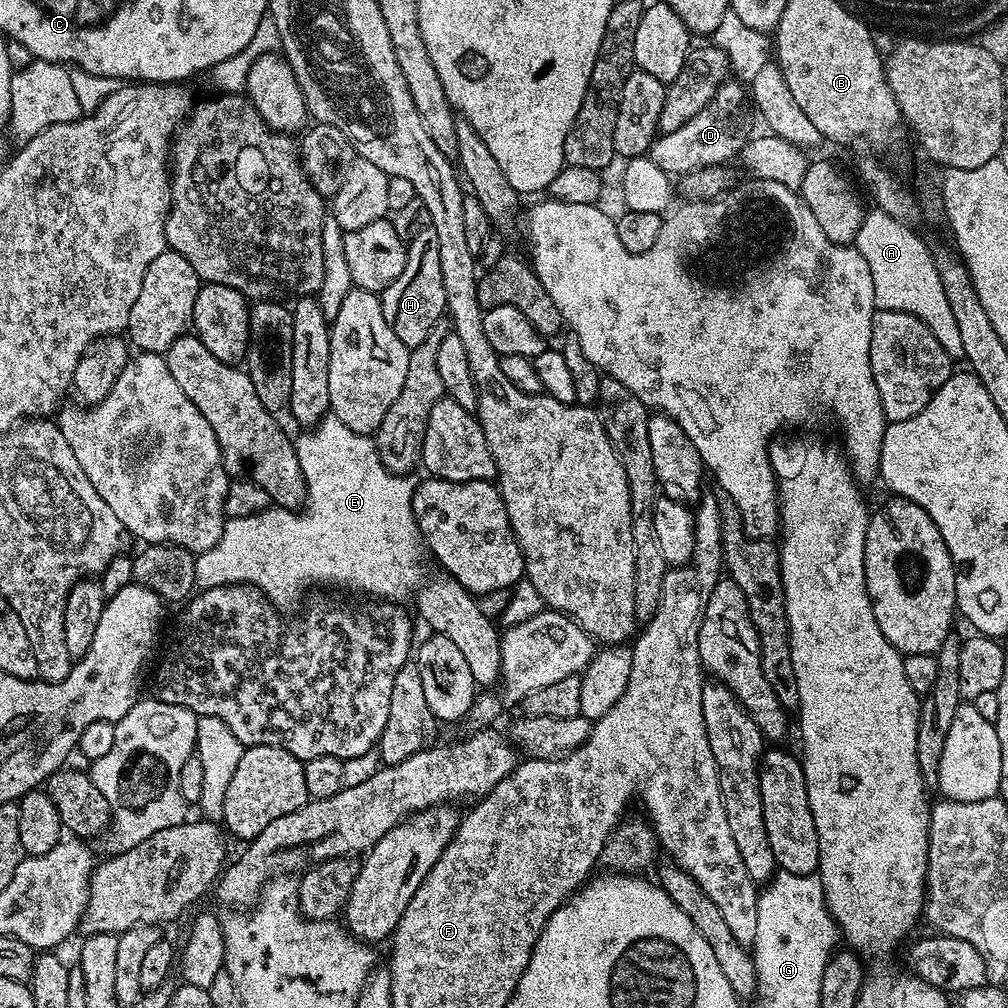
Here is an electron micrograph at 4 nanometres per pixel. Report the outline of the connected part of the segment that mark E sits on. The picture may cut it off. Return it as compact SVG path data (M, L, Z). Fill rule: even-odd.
M329 414L325 416L311 430L301 432L304 433L300 437L297 435L294 443L296 445L296 453L298 454L298 462L302 466L302 474L306 478L306 486L308 487L308 499L303 505L302 510L273 506L267 508L264 512L250 514L246 518L225 519L222 538L218 538L218 542L214 542L214 546L210 550L206 550L196 556L196 565L194 566L196 588L203 590L205 588L226 586L227 584L251 584L253 588L259 588L261 594L275 608L281 610L288 610L287 608L294 607L299 602L300 595L311 584L333 584L336 588L349 588L352 592L365 592L368 598L379 598L384 602L404 602L404 599L408 595L411 597L426 580L426 575L424 576L426 545L424 537L420 534L418 522L414 518L414 506L412 505L417 481L415 479L411 480L413 478L411 475L405 474L399 476L390 470L386 470L386 466L382 466L382 458L376 449L375 439L372 436L363 436L354 430L350 430L350 426L345 426L343 422L338 422L338 418L334 415Z

